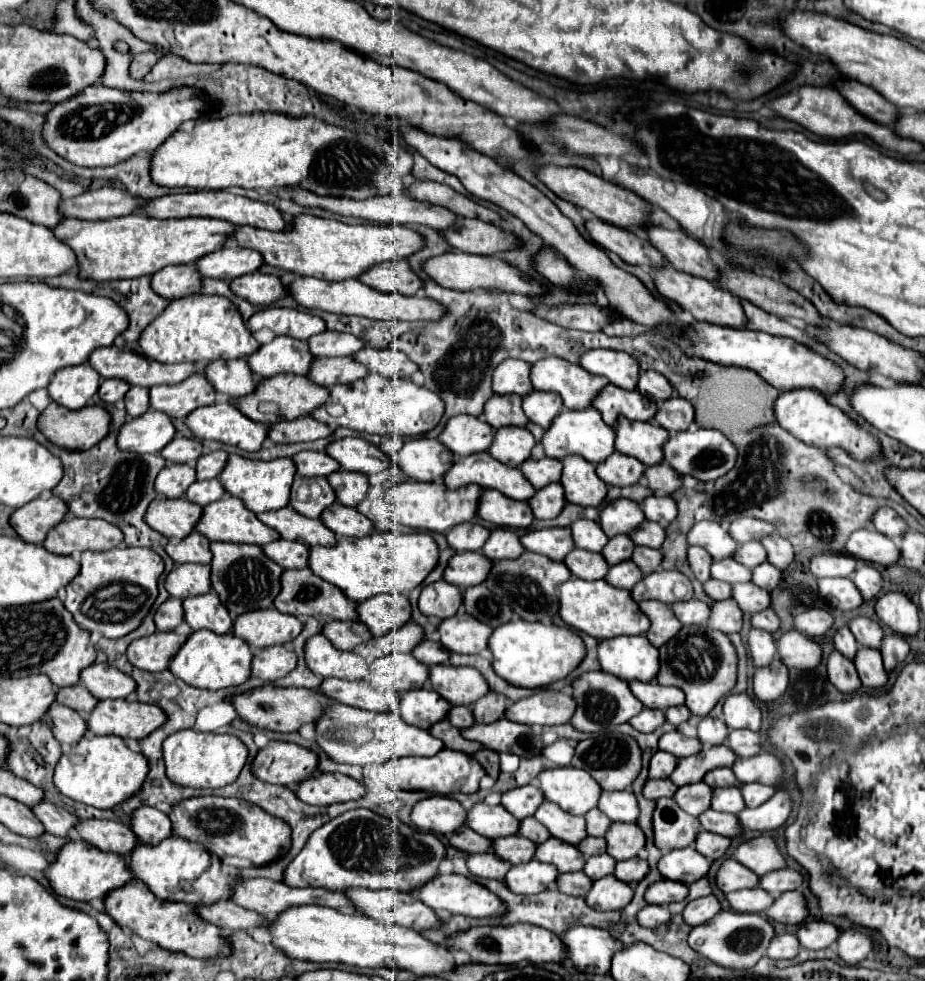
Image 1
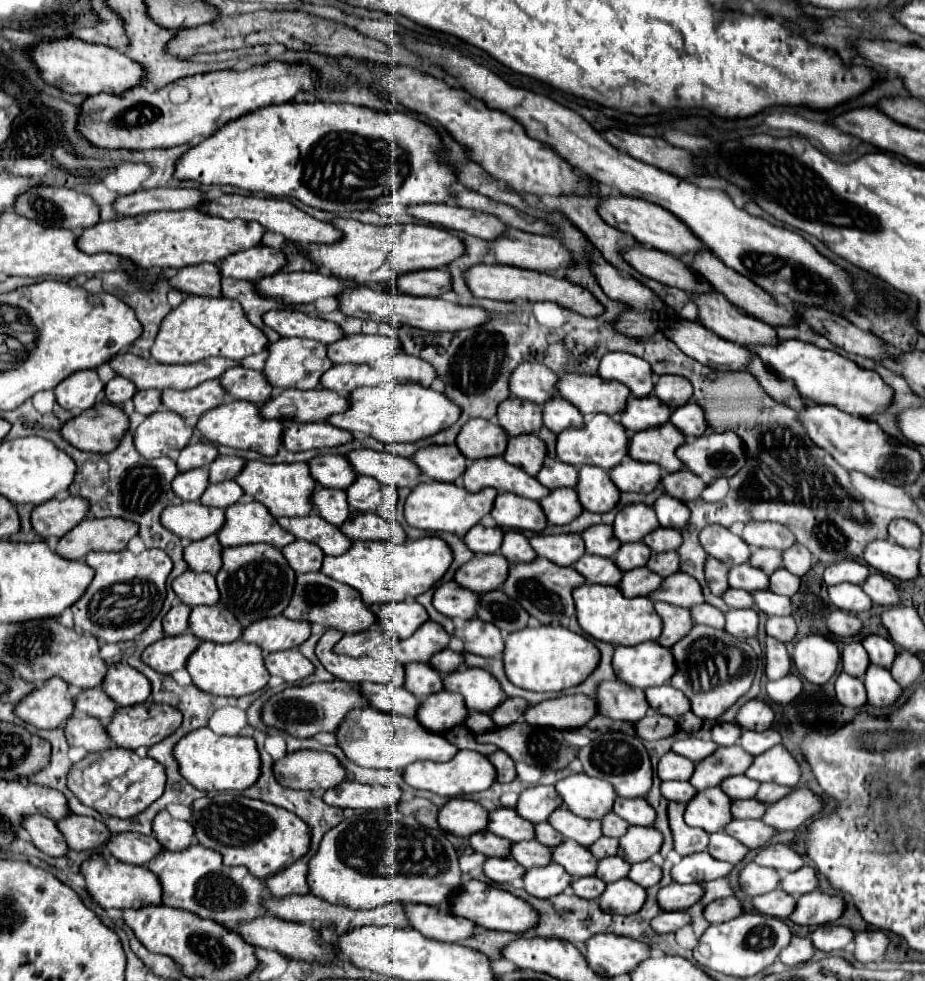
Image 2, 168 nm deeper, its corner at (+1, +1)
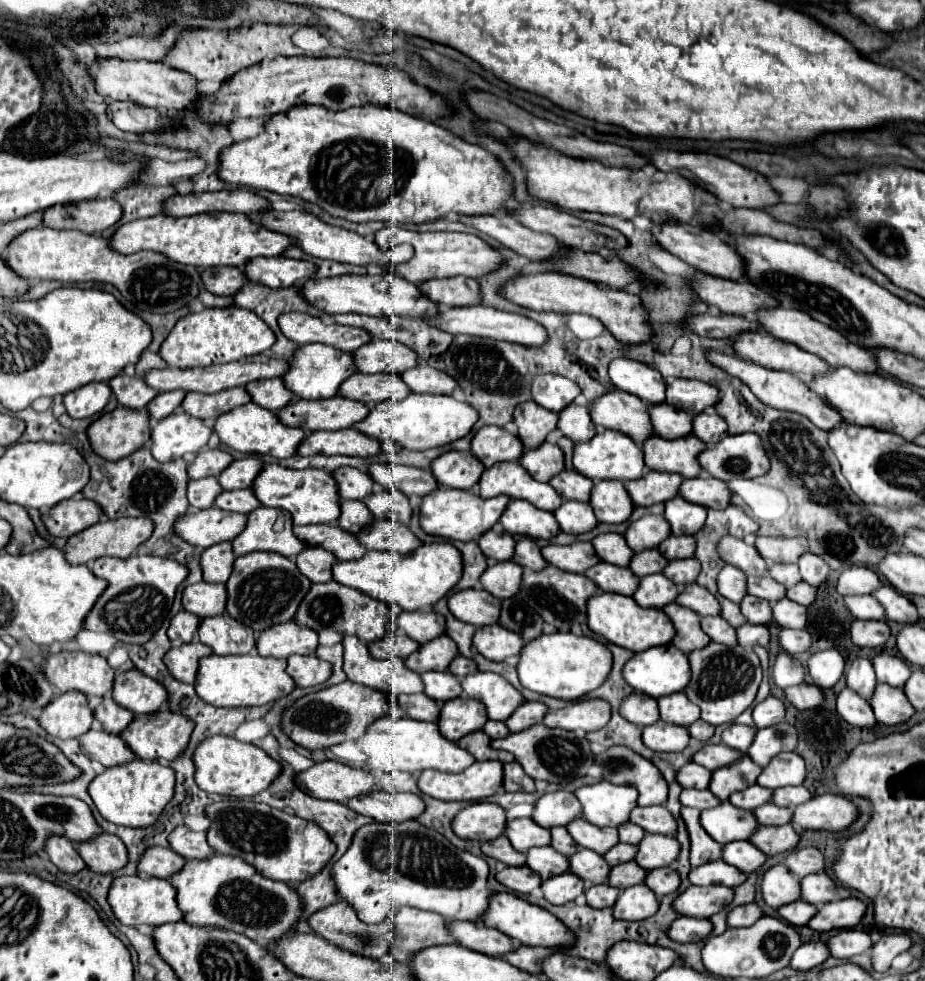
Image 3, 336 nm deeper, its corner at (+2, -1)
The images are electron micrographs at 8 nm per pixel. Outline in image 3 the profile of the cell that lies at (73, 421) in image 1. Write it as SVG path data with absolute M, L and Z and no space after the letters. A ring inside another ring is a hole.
M119 406L95 420L87 436L99 456L105 460L121 460L149 442L149 410L127 410Z

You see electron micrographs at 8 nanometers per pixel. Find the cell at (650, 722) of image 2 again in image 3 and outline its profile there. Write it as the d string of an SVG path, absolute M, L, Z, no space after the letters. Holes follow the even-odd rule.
M661 720L643 728L643 742L655 752L681 752L689 746L689 738L687 728L675 728L675 724L663 724Z

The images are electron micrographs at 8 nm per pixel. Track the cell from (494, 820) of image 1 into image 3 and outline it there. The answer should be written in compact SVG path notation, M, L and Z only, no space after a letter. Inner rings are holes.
M531 818L511 820L507 824L505 834L519 852L527 852L533 846L549 846L551 844L551 832L543 826L539 826Z

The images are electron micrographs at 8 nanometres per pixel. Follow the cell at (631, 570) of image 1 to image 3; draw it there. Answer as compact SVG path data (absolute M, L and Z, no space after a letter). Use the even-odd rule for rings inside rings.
M651 574L641 578L639 588L633 596L633 600L643 608L663 608L681 594L681 586L671 582L663 574Z

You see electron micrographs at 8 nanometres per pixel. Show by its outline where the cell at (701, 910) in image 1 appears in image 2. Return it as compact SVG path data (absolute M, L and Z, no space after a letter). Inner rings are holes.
M728 896L728 898L722 898L722 900L710 902L704 908L704 918L710 924L714 924L714 922L726 922L734 916L740 916L740 912L742 912L742 904L734 896Z

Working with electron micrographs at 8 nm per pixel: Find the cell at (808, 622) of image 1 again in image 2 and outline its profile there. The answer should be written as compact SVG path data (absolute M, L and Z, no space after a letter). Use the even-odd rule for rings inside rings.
M834 610L828 618L826 618L826 630L836 634L836 636L854 636L862 622L854 616L854 614L848 614L844 610Z

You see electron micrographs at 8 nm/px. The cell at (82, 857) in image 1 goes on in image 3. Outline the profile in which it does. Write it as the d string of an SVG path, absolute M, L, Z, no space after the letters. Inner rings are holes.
M121 876L113 880L109 890L109 904L115 912L115 918L125 926L161 926L167 922L181 922L183 912L177 906L177 890L169 880L143 880L139 876Z

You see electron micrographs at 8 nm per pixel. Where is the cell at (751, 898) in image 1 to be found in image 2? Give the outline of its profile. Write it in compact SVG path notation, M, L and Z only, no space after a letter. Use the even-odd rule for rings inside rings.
M772 890L768 894L760 894L752 898L752 906L766 916L774 916L774 918L788 918L788 914L792 912L792 906L796 904L796 898L792 898L790 894L784 894L782 890Z

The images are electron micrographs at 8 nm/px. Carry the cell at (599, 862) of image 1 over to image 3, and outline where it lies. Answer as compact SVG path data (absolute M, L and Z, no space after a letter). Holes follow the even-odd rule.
M631 860L631 862L619 864L611 870L609 884L623 890L623 888L629 888L629 886L635 886L635 884L643 884L645 876L647 876L647 870L643 870L637 862Z

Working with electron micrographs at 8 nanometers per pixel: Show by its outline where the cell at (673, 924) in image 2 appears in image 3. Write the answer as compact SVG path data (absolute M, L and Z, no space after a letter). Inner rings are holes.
M679 916L667 930L667 936L675 942L699 942L705 940L713 930L711 920Z

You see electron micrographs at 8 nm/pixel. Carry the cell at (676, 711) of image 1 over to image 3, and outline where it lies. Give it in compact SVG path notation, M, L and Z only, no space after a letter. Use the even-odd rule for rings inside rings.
M697 720L695 724L689 726L689 732L691 732L693 738L697 738L697 740L701 740L701 742L707 742L707 740L715 734L715 726L707 724L705 720Z

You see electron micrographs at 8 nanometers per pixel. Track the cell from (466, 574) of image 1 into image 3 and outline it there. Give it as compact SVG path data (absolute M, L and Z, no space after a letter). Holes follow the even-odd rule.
M507 560L491 564L481 576L481 588L491 592L499 600L513 598L519 592L523 576L523 566Z

